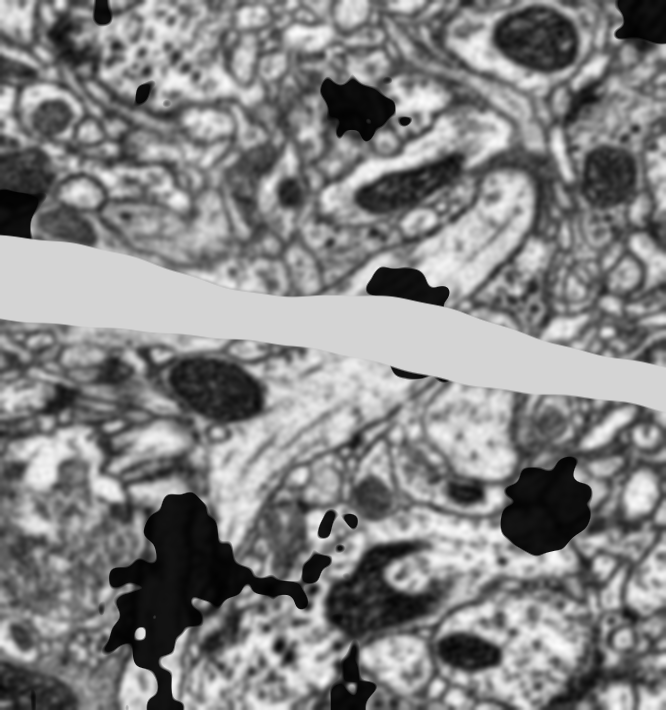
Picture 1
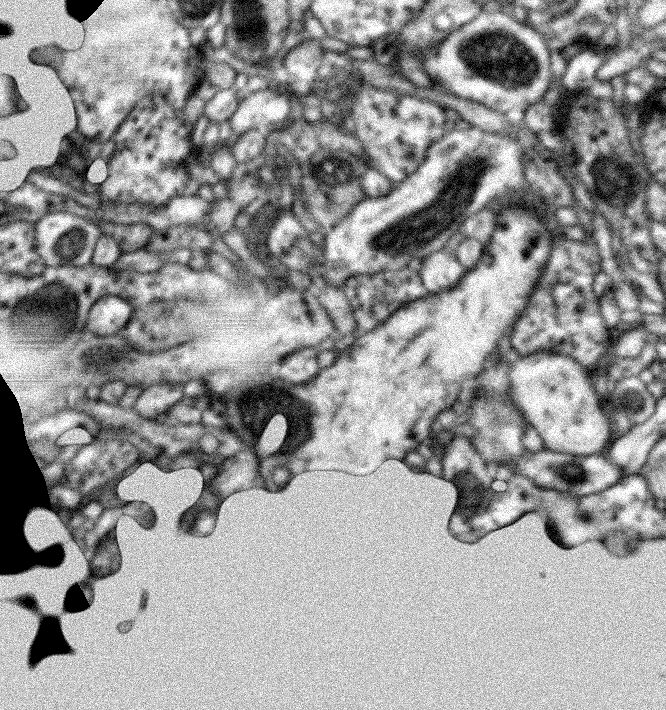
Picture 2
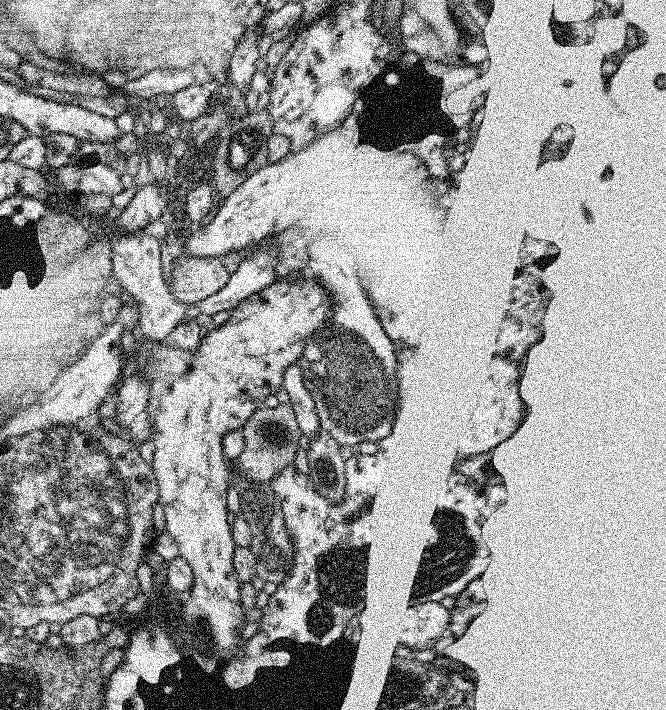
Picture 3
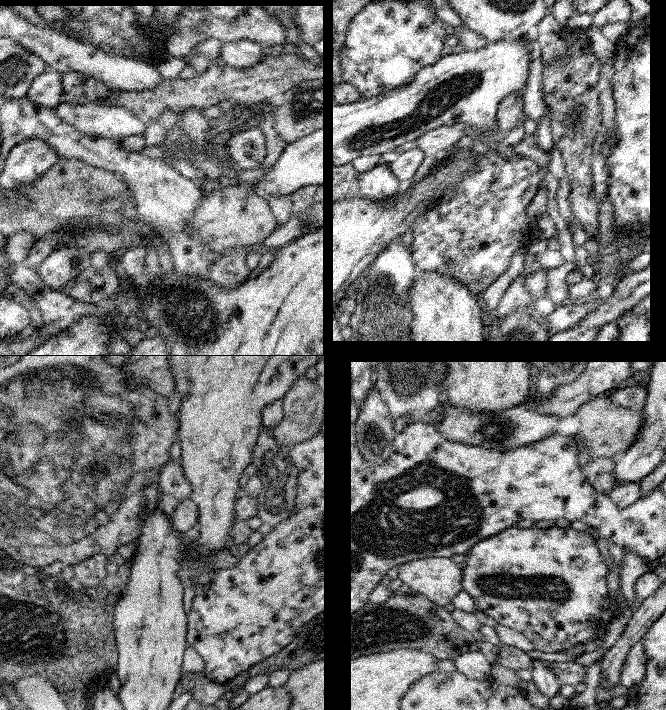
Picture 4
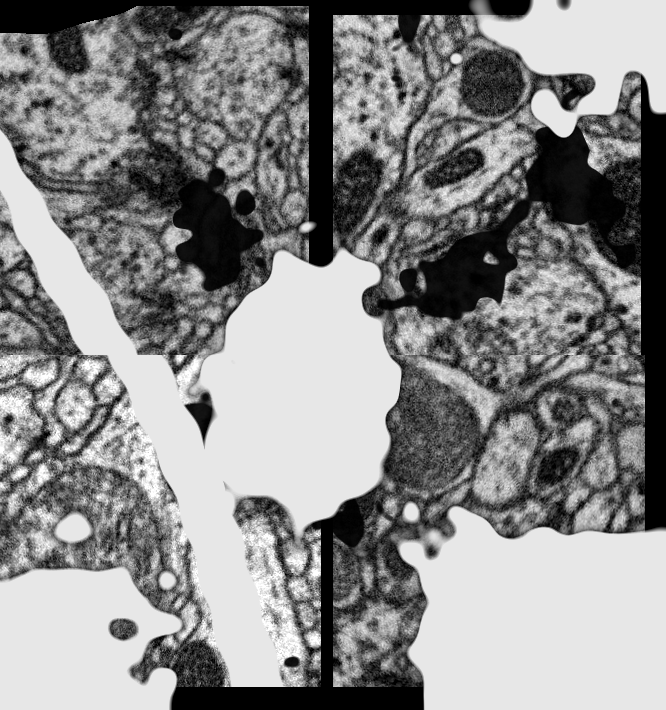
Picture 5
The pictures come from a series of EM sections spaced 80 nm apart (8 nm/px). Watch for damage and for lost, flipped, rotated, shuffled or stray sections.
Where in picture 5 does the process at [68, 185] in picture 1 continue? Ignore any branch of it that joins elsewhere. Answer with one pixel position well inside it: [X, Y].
[7, 328]

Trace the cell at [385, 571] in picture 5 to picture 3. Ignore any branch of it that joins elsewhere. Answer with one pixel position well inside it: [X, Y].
[327, 463]

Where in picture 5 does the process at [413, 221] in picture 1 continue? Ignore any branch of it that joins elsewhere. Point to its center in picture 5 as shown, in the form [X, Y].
[430, 423]

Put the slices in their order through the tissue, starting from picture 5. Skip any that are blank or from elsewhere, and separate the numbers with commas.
5, 3, 4, 2, 1

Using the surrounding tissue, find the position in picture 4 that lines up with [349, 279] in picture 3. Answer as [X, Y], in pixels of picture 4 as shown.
[392, 215]

